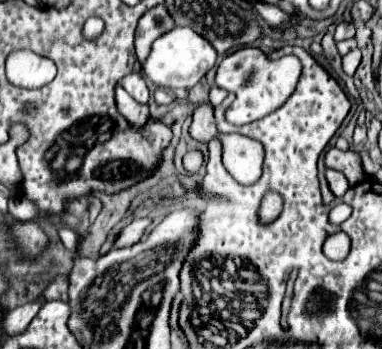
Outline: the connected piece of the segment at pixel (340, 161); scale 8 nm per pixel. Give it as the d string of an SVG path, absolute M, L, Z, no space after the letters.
M336 147L328 149L324 155L324 165L330 169L336 169L336 171L342 171L346 175L350 187L364 179L360 157L354 151L338 151Z

